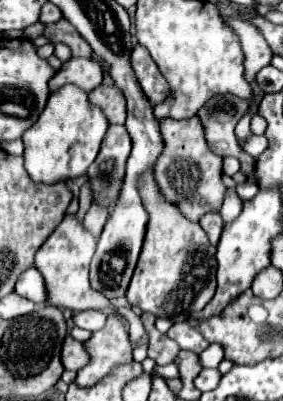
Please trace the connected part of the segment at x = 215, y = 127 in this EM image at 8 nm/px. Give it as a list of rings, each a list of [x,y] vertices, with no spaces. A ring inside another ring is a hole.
[[[220,94],[206,102],[206,106],[198,112],[198,118],[206,128],[206,140],[212,152],[222,158],[226,156],[238,158],[241,164],[240,171],[250,176],[256,160],[240,148],[234,136],[234,126],[246,112],[248,112],[246,100],[240,100],[230,94]]]

